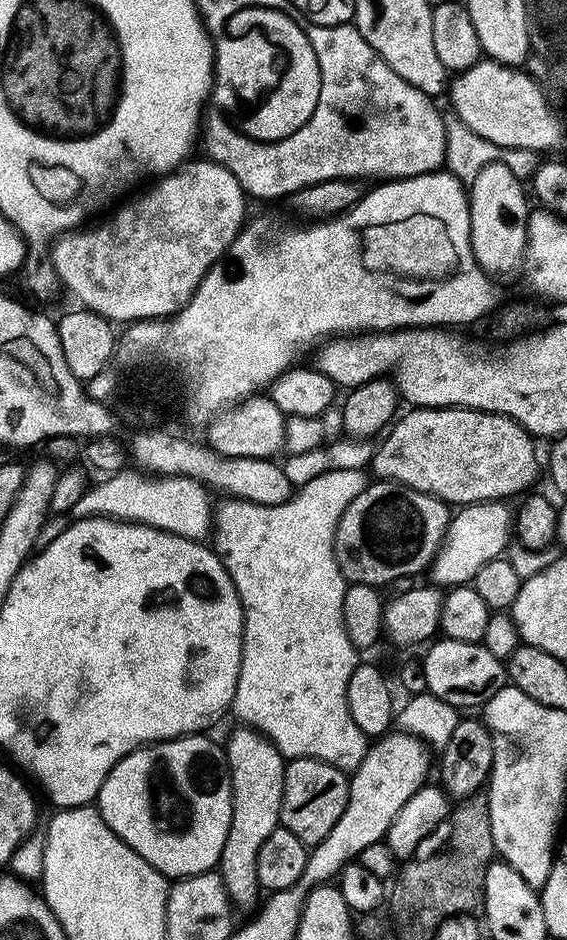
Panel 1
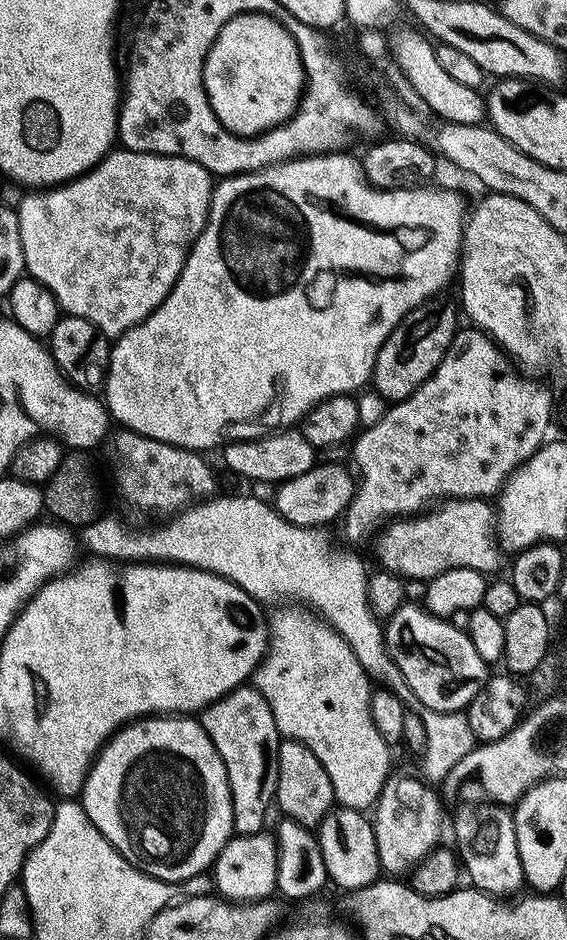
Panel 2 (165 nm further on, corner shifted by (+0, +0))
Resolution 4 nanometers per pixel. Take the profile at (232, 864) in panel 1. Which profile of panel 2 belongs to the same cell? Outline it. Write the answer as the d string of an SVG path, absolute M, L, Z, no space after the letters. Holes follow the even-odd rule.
M241 686L228 692L222 699L216 700L199 713L201 726L210 734L222 762L226 766L226 778L232 795L232 826L239 835L249 836L255 832L265 831L268 820L268 807L273 807L278 786L278 750L282 739L274 714L254 686Z

